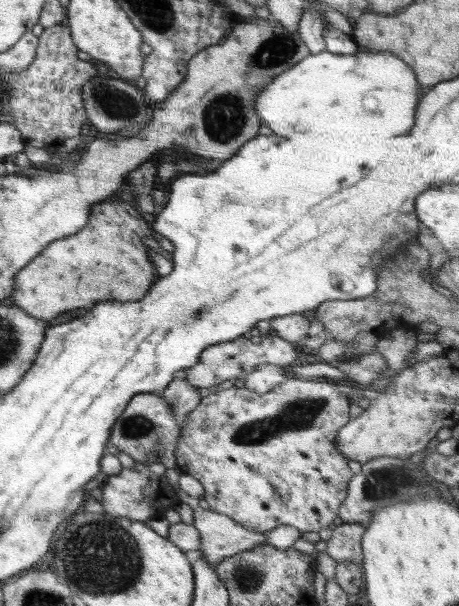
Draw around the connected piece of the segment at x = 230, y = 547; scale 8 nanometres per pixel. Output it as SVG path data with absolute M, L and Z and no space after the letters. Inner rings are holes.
M167 468L165 471L165 476L168 478L170 486L174 488L178 499L192 508L192 512L194 513L193 526L201 535L201 546L199 549L202 556L205 555L205 558L212 567L218 565L220 561L225 559L225 557L230 557L234 554L240 553L241 551L248 551L257 545L267 543L267 537L263 533L251 530L250 528L245 528L237 521L231 520L227 515L216 513L210 509L203 509L199 505L199 498L192 497L180 489L180 475L175 471L175 468Z

